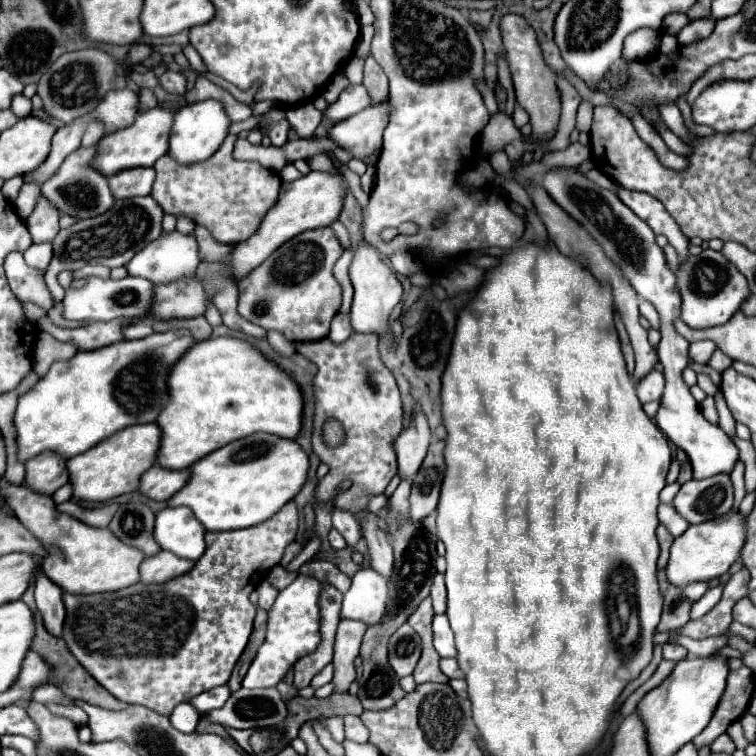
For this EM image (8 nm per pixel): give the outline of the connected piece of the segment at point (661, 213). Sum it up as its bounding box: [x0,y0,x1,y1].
[618,188,690,260]

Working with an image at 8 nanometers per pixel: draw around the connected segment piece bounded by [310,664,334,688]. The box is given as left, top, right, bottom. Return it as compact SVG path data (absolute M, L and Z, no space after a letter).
M328 664L322 672L318 672L318 674L314 676L314 680L310 682L310 686L312 686L312 688L320 688L322 684L326 684L326 682L330 682L330 680L332 680L332 674L334 674L334 666L332 666L332 664Z

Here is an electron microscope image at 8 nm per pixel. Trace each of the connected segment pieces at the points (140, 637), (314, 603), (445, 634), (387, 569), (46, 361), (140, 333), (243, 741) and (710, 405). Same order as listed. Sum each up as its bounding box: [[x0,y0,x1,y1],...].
[[62,500,298,716],[242,574,320,688],[434,616,456,658],[358,512,394,576],[32,332,78,376],[124,322,152,338],[228,728,250,752],[700,396,718,424]]

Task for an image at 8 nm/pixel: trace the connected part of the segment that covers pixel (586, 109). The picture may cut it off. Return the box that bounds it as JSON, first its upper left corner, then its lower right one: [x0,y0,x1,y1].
[576,100,592,132]

